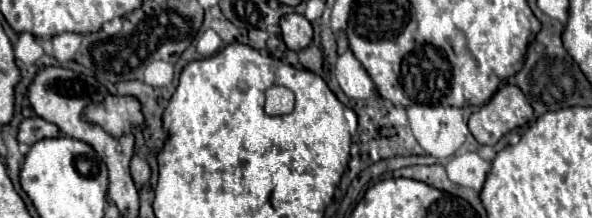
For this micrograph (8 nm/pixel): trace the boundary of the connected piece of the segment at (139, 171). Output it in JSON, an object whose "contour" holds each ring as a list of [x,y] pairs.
{"contour":[[[134,156],[132,158],[132,164],[130,164],[130,170],[132,170],[132,178],[136,182],[136,186],[144,186],[148,180],[150,180],[150,166],[146,160]]]}

